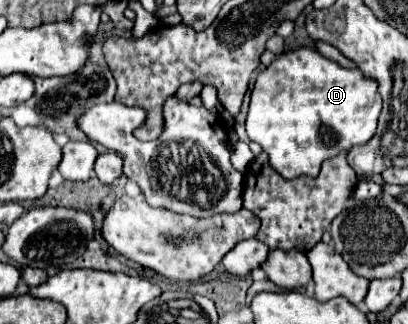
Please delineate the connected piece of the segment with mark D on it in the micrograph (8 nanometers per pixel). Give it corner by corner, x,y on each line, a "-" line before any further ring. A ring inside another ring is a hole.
288,50
256,76
246,132
252,142
264,148
270,164
284,178
300,174
316,176
324,160
350,150
354,144
366,144
374,136
382,108
376,88
378,84
364,78
360,70
346,70
324,58
318,50
-
326,130
334,132
330,146
324,142

